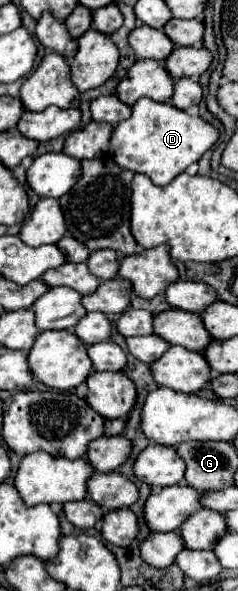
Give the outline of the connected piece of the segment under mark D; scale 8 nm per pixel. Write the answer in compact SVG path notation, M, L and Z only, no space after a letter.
M141 98L133 104L131 116L113 128L109 152L121 168L149 176L155 186L167 186L189 164L197 162L217 142L217 138L217 128L199 116L189 116L171 104Z

